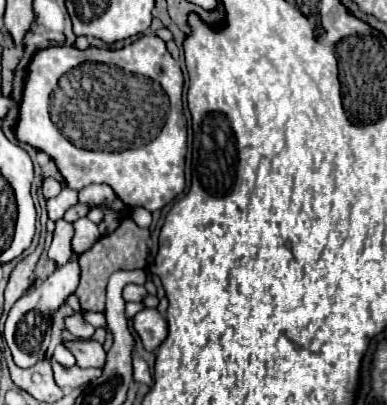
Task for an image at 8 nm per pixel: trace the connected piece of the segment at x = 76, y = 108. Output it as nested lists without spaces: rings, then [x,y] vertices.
[[[144,35],[138,41],[122,47],[122,49],[96,49],[90,47],[86,51],[80,51],[70,45],[62,47],[50,47],[42,49],[34,55],[28,75],[26,75],[26,87],[24,87],[24,97],[22,97],[22,107],[20,107],[20,121],[16,125],[16,137],[46,155],[50,155],[60,173],[66,179],[66,185],[72,189],[82,189],[92,183],[106,183],[114,189],[114,193],[128,205],[128,207],[144,207],[148,211],[158,211],[172,199],[176,199],[184,191],[184,159],[186,159],[186,117],[182,111],[182,87],[184,87],[184,75],[180,65],[174,61],[174,57],[168,53],[166,43],[158,35]]]

